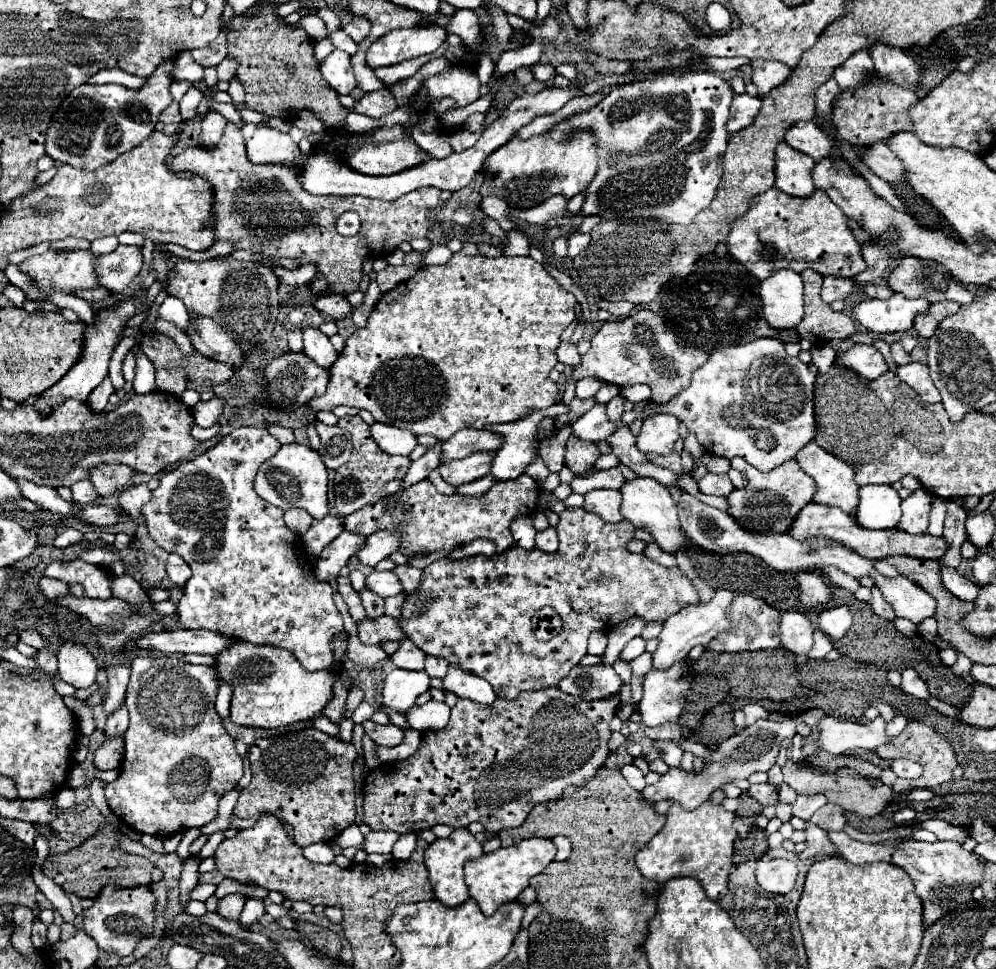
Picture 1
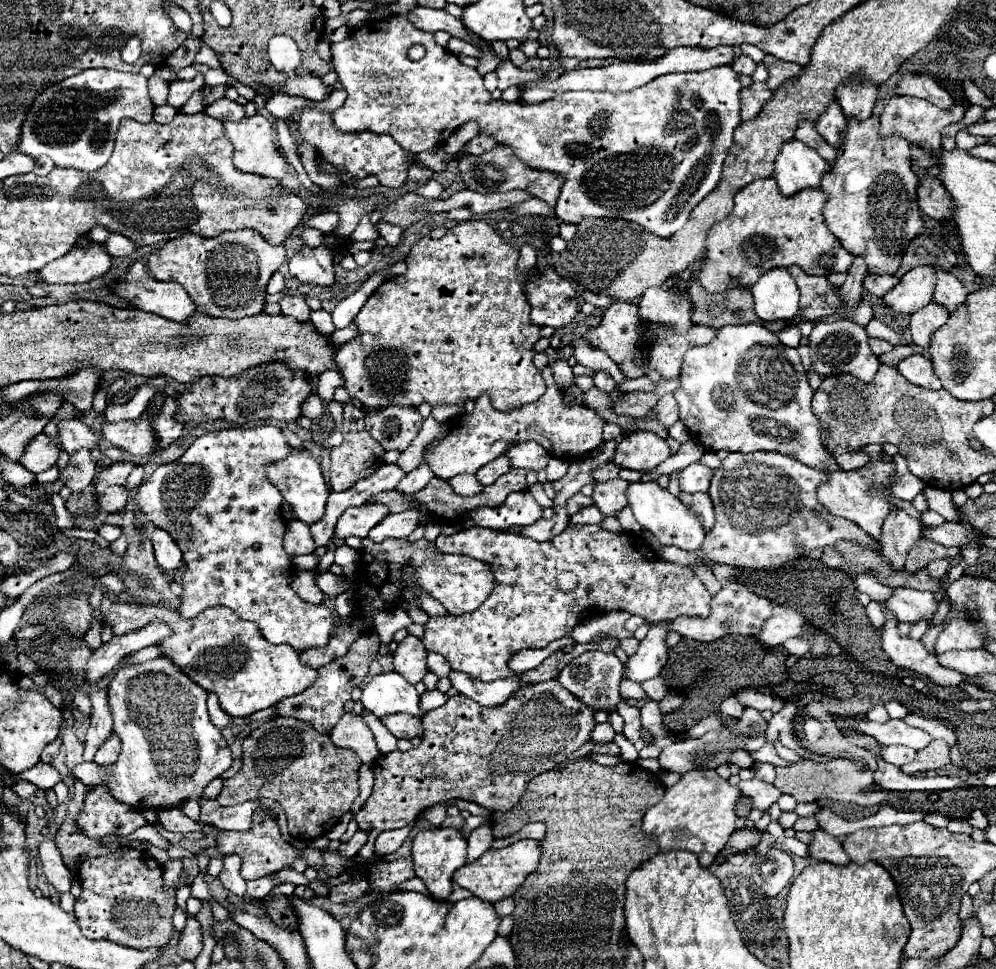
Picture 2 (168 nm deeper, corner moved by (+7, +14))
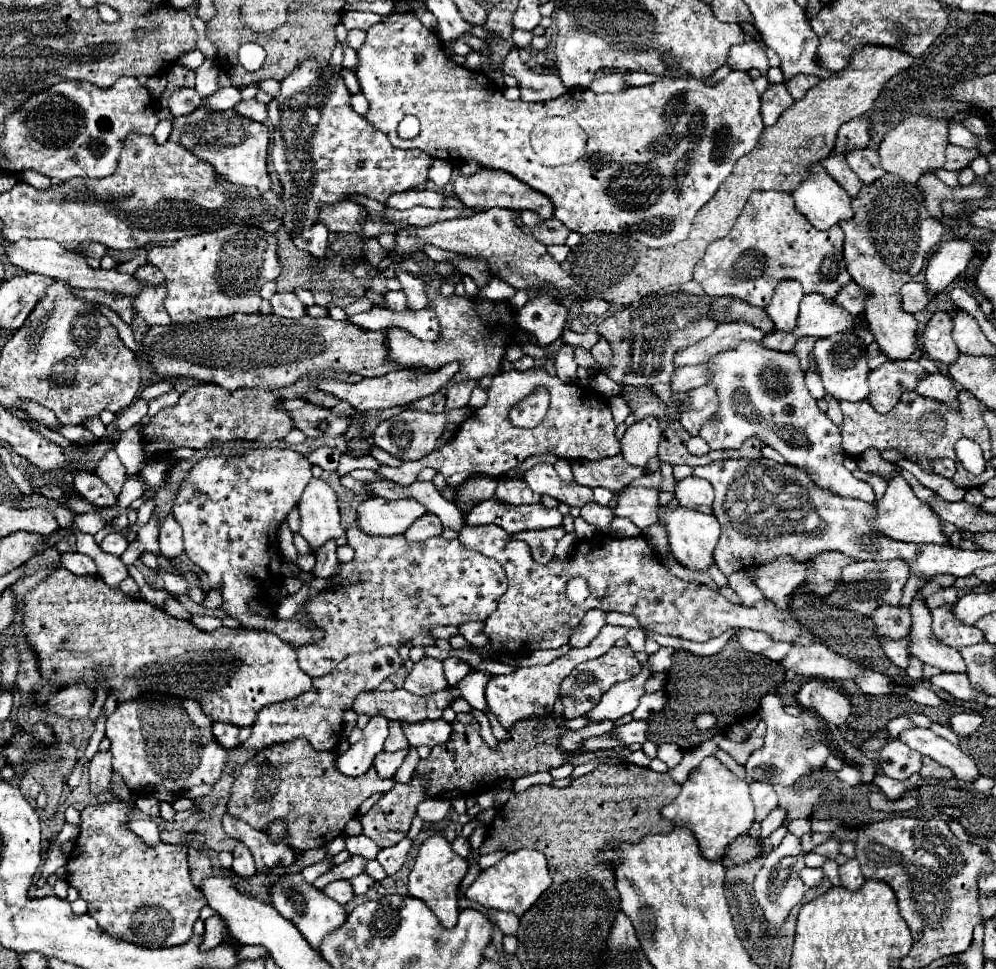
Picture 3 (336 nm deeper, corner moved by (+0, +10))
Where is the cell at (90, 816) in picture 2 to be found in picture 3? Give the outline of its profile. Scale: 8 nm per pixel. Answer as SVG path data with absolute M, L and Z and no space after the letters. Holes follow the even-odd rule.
M115 773L113 775L113 797L121 801L113 803L99 803L89 805L81 811L81 833L75 841L71 857L67 861L67 877L65 881L69 887L75 887L79 897L87 901L89 915L95 917L99 927L115 939L131 941L143 947L173 947L189 941L193 935L193 923L199 919L199 911L207 905L203 893L193 885L187 869L187 845L169 845L157 843L149 847L139 835L129 831L127 815L131 811L129 791L123 779Z

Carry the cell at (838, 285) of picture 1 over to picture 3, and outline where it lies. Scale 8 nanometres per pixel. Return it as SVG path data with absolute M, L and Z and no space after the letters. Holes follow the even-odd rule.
M851 281L841 289L841 293L835 297L835 301L839 305L843 305L851 315L859 315L859 313L863 313L863 305L865 305L867 297L869 297L869 293L863 293L863 289L859 289L859 285L855 285Z

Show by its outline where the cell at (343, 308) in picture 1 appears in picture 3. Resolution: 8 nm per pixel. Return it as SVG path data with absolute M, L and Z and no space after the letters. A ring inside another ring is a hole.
M305 59L295 67L295 71L289 77L281 81L279 95L269 103L269 121L273 131L271 161L283 187L283 227L291 235L297 249L317 257L319 261L325 259L329 235L329 229L319 221L323 205L341 203L349 199L349 195L365 195L369 199L385 203L393 193L409 191L423 185L427 181L427 171L433 163L433 159L425 151L397 149L389 143L385 133L371 129L371 123L367 123L365 117L353 111L351 93L343 83L341 73L331 71L327 61Z

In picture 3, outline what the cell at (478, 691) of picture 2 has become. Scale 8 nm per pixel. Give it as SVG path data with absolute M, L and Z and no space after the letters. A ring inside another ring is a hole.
M605 625L601 629L601 633L585 647L585 649L569 649L563 657L555 659L553 663L547 663L547 665L535 665L535 667L523 667L523 669L517 669L513 675L495 675L489 685L487 685L487 691L485 691L485 697L487 697L487 705L491 709L491 713L499 719L499 723L509 731L517 721L523 721L523 719L535 719L535 717L545 717L553 711L553 705L555 701L559 699L561 695L561 681L563 677L567 677L575 665L583 663L583 661L589 661L589 659L597 659L601 657L603 653L607 653L615 641L623 639L625 633L629 629L625 627L611 627L611 625Z

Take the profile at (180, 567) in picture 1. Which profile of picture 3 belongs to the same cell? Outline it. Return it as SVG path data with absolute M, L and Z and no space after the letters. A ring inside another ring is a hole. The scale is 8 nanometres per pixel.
M169 513L161 525L159 535L159 547L161 555L167 559L177 559L183 555L183 537L181 537L181 525L175 521L175 517Z

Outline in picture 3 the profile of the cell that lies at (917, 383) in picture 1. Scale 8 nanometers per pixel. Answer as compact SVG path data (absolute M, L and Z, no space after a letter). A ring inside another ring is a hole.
M933 373L933 375L923 377L919 381L919 385L917 385L917 393L923 395L923 397L935 399L935 401L943 401L947 405L957 407L959 391L955 389L955 383L943 373Z

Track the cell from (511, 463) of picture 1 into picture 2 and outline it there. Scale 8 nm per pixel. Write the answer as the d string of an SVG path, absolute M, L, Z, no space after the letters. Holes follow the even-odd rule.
M524 441L524 445L512 445L512 449L508 449L508 453L506 453L512 467L522 467L526 471L544 469L548 465L546 455L550 461L550 453L544 453L544 447L536 445L534 441Z

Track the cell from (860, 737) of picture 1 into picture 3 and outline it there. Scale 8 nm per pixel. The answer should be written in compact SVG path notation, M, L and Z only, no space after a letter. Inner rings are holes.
M909 729L903 731L899 739L905 741L911 749L919 751L921 755L931 757L943 767L949 767L953 775L961 781L973 783L979 777L975 761L969 755L965 755L957 745L935 735L931 729Z

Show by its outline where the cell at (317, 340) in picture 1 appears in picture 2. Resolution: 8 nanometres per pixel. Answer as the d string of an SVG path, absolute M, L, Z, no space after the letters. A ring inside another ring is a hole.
M284 297L280 301L280 307L282 307L282 315L294 317L302 323L310 323L310 307L306 305L304 297Z

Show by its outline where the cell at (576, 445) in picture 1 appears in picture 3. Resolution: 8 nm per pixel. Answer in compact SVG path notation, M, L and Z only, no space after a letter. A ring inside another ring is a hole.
M543 367L523 373L511 369L493 377L487 403L481 409L473 411L471 417L457 427L455 435L441 449L435 449L417 461L403 461L401 467L383 465L375 473L383 479L409 485L417 481L417 473L421 469L433 467L445 477L451 487L459 487L465 479L473 475L489 475L495 479L505 477L511 469L517 469L531 455L553 453L559 457L589 461L617 455L619 441L615 439L615 429L617 425L613 421L607 399L595 393L591 387L579 383L563 383L559 377L549 375ZM537 387L545 387L549 391L549 411L545 419L535 429L519 429L511 425L511 407L523 401L523 397L527 397L527 393L533 393Z

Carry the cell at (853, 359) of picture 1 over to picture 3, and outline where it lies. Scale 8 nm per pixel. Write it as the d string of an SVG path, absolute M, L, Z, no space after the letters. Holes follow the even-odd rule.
M835 333L825 339L817 339L813 355L817 359L817 365L821 369L821 379L823 387L829 395L833 395L837 401L863 401L869 395L869 385L867 385L867 349L863 341L857 335L849 333Z

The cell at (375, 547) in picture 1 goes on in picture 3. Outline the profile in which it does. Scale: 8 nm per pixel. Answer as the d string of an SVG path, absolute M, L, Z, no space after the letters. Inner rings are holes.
M427 513L423 517L419 517L419 521L415 521L407 533L403 533L409 541L425 541L431 537L439 537L443 533L443 523L439 521L439 517L435 517L433 513Z

